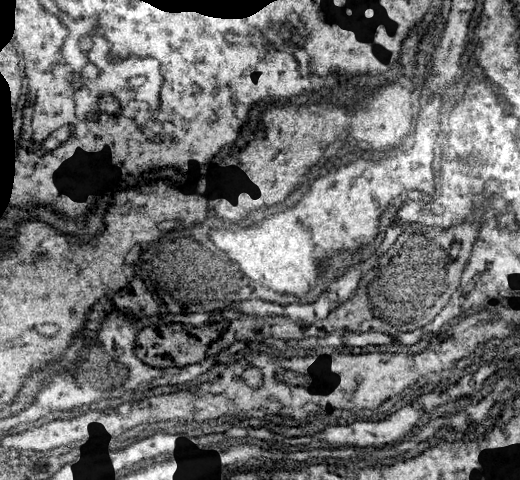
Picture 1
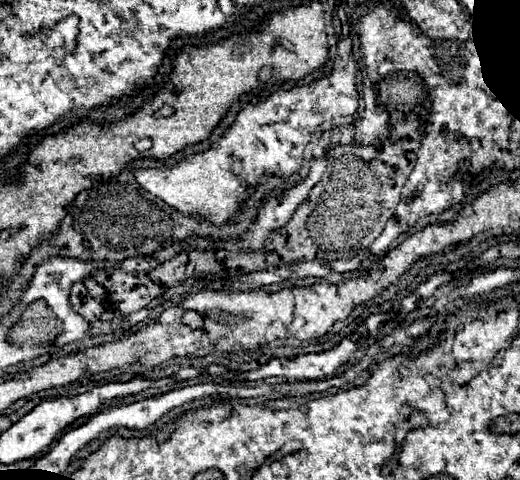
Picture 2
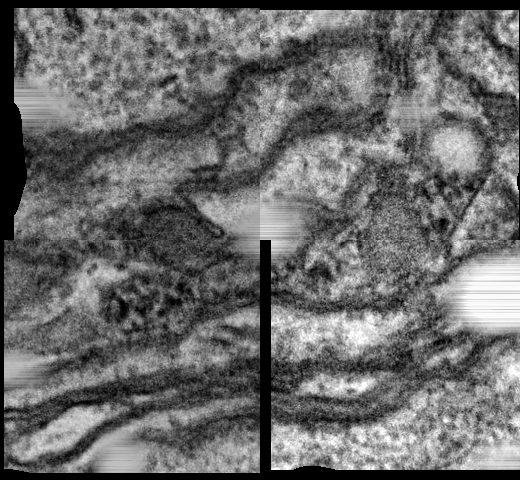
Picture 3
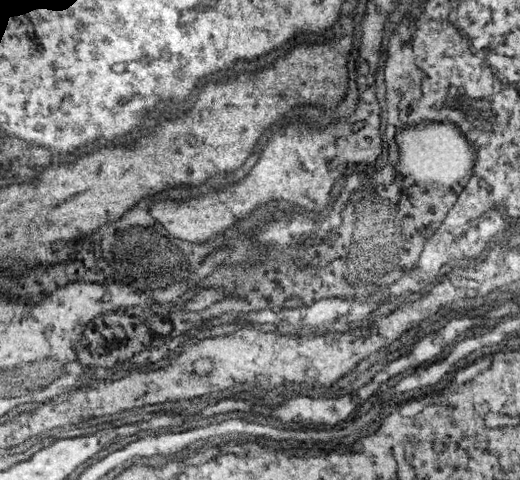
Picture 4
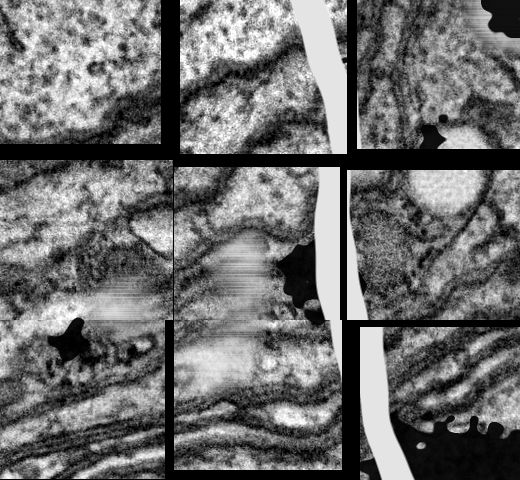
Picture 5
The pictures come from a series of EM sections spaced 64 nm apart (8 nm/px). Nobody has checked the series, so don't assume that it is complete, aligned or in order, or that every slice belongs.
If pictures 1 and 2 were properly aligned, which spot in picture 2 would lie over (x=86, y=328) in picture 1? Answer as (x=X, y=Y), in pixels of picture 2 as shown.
(x=28, y=286)

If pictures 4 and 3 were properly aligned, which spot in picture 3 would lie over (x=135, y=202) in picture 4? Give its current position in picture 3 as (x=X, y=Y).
(x=167, y=183)

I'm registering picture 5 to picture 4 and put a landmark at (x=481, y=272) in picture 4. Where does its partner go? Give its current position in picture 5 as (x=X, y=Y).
(x=490, y=298)

